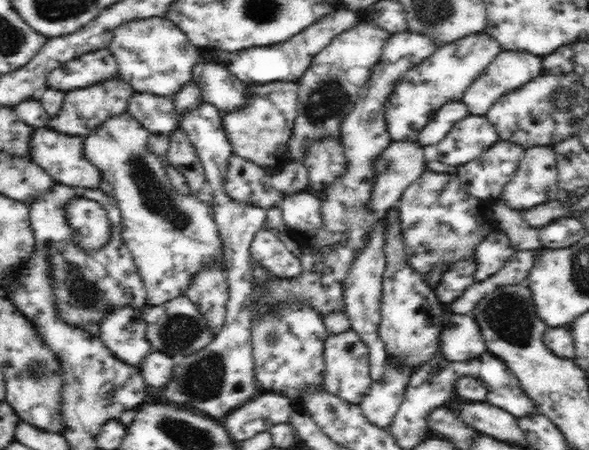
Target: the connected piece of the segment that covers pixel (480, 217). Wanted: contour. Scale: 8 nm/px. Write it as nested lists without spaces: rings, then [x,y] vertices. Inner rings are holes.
[[[430,169],[425,170],[409,187],[405,188],[396,208],[399,211],[400,227],[402,227],[404,251],[408,258],[408,265],[414,271],[428,275],[439,266],[439,263],[446,263],[450,266],[457,259],[463,259],[465,255],[475,251],[476,245],[481,243],[483,237],[497,228],[491,213],[487,213],[489,205],[483,203],[481,213],[473,213],[475,205],[481,205],[481,203],[475,203],[475,199],[477,198],[467,193],[455,174],[433,172]]]

